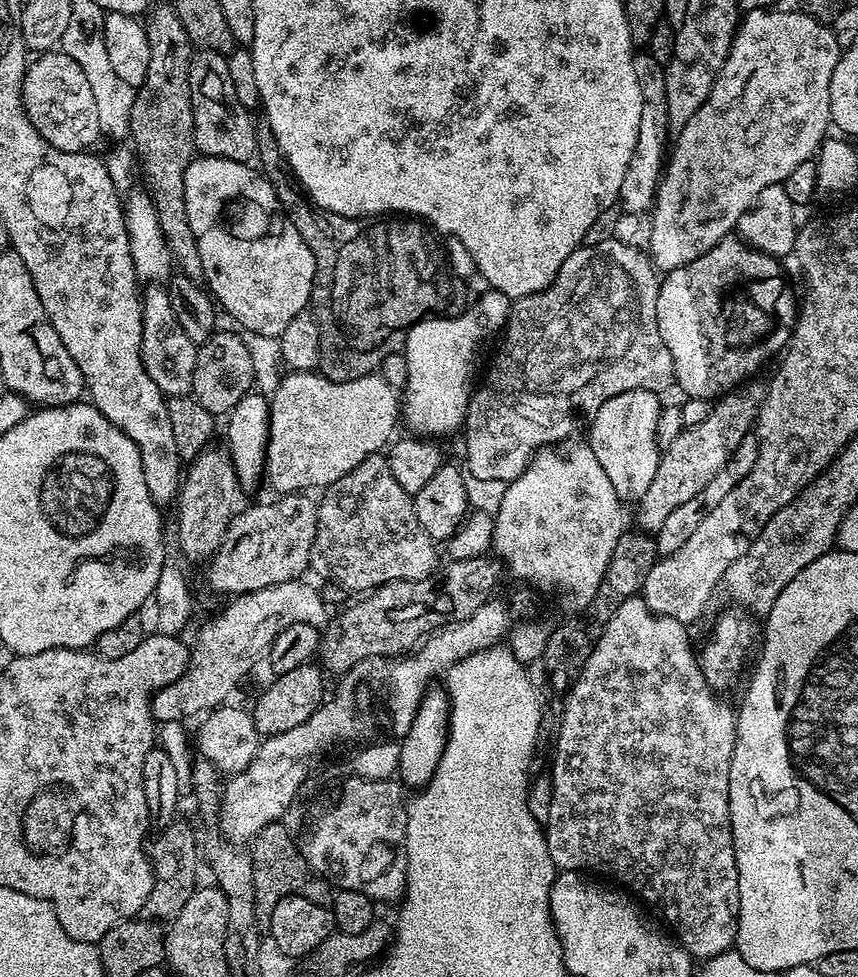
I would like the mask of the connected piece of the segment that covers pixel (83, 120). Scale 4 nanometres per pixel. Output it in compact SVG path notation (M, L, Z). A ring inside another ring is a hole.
M61 50L41 52L36 60L24 70L22 98L24 109L38 134L58 150L82 152L91 149L96 139L101 139L98 111L94 104L94 93L82 66Z

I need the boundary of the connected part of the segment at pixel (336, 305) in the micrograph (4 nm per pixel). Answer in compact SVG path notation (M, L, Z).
M277 179L274 187L280 199L280 207L284 209L294 230L302 234L302 242L310 246L310 254L314 254L316 273L310 308L319 328L318 372L338 383L354 381L373 371L375 358L371 356L370 348L380 341L381 336L387 336L388 331L401 324L411 328L429 314L439 313L439 308L447 306L454 280L441 245L440 248L436 245L437 237L419 219L339 216L317 208L306 199L305 193L295 183L292 184Z

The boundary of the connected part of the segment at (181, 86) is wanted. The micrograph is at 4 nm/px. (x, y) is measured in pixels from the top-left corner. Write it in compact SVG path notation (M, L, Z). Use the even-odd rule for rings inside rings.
M164 2L155 8L156 5L146 16L150 70L146 70L142 86L135 89L128 135L131 143L136 143L134 152L139 167L144 167L144 180L148 183L146 191L152 197L173 261L183 275L200 278L204 275L202 258L198 258L198 242L194 230L190 230L184 197L184 175L194 159L194 114L190 102L190 62L194 49L186 34L186 26L182 26L182 18L178 18L171 3Z

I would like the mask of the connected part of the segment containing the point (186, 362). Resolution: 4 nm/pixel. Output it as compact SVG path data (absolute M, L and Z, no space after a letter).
M152 282L142 292L144 309L144 329L142 330L142 346L140 356L144 359L146 374L164 393L169 396L186 396L192 391L194 382L194 366L198 345L186 338L186 330L178 326L178 318L174 318L174 310L170 310L170 298L167 287Z

